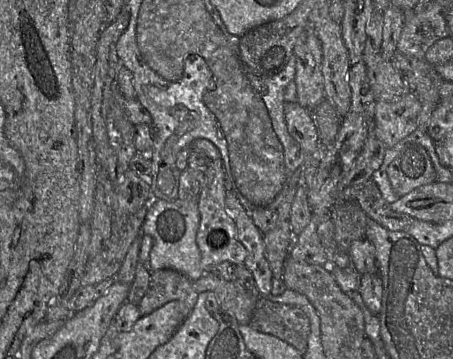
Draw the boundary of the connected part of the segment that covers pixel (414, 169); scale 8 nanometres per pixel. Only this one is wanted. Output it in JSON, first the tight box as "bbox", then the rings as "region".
{"bbox":[387,143,437,197],"region":[[[406,143],[390,163],[387,174],[392,189],[399,197],[437,181],[428,152],[418,143]]]}

